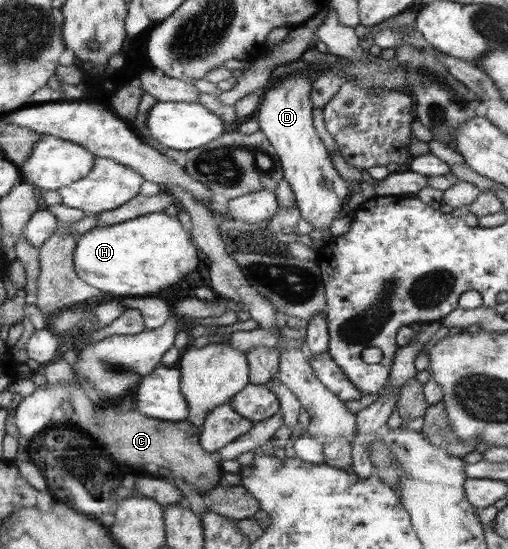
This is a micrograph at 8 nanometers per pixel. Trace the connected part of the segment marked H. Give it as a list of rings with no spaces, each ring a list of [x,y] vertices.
[[[149,213],[123,223],[110,226],[95,226],[78,236],[73,255],[75,273],[83,280],[107,293],[129,297],[151,296],[183,279],[197,267],[197,249],[189,239],[189,231],[181,229],[181,221],[163,213]]]

